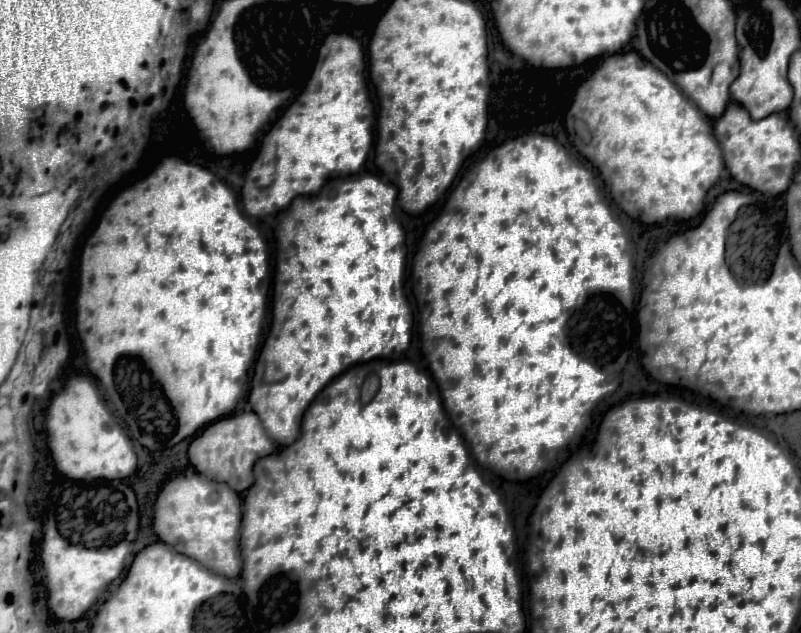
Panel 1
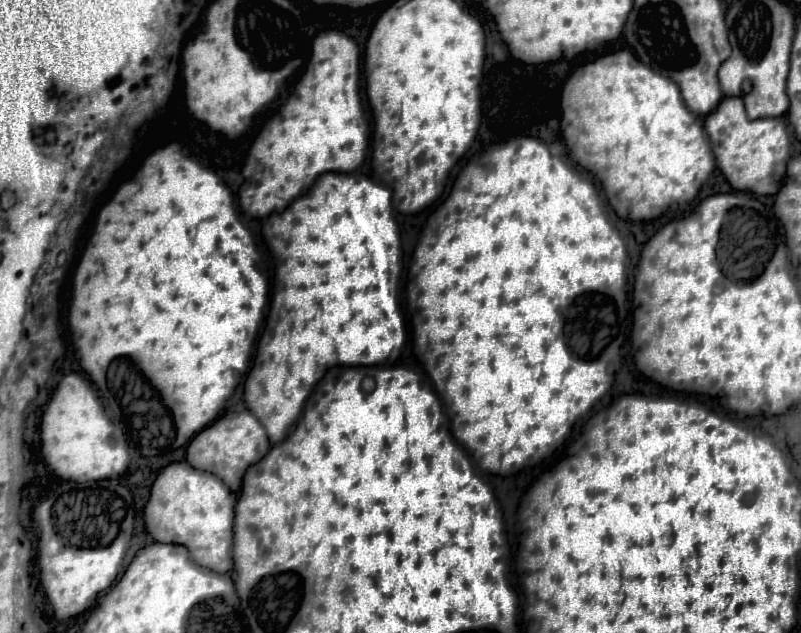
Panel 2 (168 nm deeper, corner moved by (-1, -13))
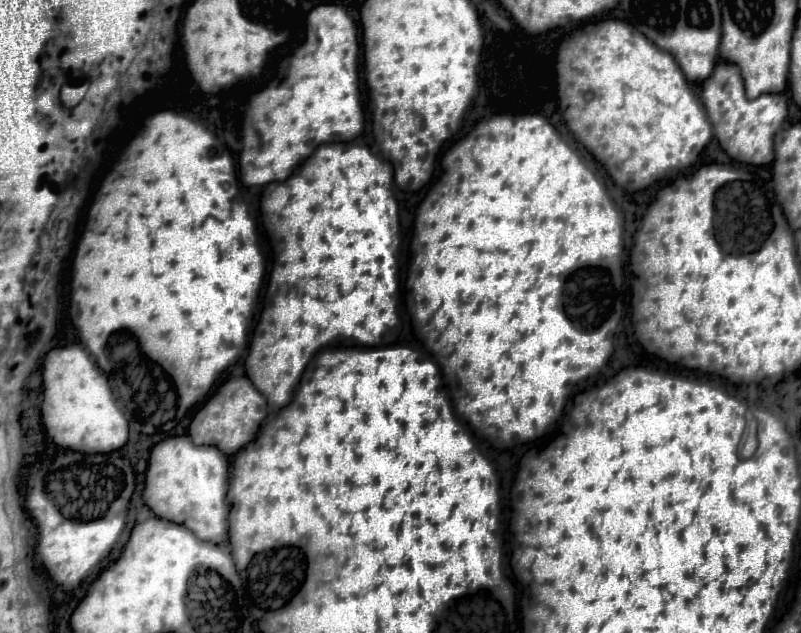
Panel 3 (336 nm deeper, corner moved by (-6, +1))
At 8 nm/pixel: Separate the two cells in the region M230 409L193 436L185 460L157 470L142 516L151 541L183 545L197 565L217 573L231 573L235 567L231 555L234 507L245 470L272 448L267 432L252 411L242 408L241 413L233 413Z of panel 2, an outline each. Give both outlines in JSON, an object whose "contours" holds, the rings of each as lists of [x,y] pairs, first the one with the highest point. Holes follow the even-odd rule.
{"contours":[[[[242,408],[241,413],[233,413],[230,409],[225,410],[215,422],[193,436],[187,444],[185,460],[191,467],[213,473],[224,481],[231,491],[237,493],[242,485],[245,470],[263,459],[272,448],[272,444],[263,425],[252,411]]],[[[187,460],[169,463],[157,472],[142,516],[151,533],[149,539],[183,545],[197,565],[217,573],[231,573],[235,567],[231,552],[237,493],[213,473],[191,467]]]]}

